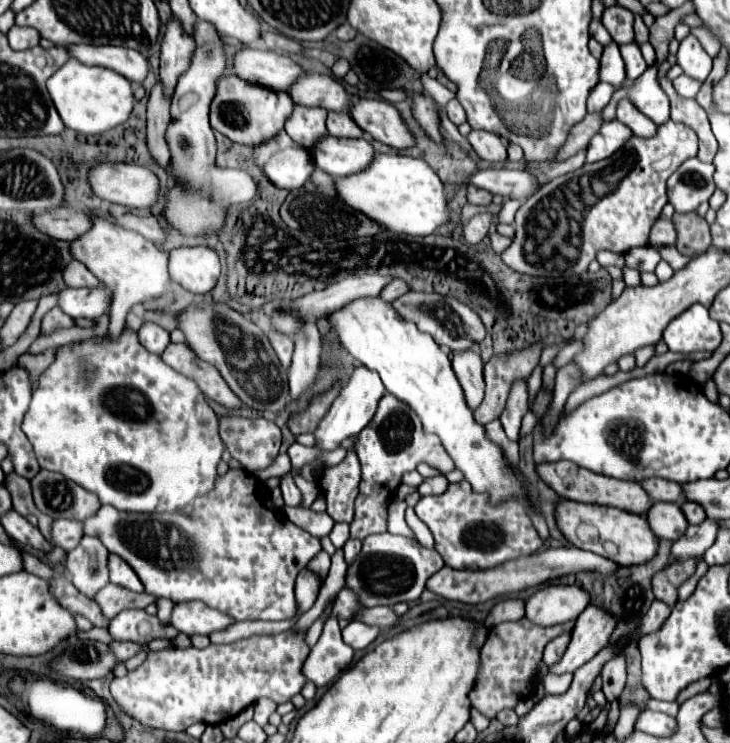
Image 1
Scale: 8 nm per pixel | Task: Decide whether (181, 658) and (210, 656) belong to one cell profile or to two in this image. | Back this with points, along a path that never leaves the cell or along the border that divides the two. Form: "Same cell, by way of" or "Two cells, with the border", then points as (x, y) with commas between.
Same cell, by way of (204, 654)

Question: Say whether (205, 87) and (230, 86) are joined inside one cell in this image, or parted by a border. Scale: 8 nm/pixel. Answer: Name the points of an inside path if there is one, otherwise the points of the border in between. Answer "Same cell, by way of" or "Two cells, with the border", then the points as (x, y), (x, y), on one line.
Two cells, with the border (215, 133), (214, 129), (211, 127), (210, 124), (211, 103), (212, 100), (215, 98), (219, 81), (229, 74)

